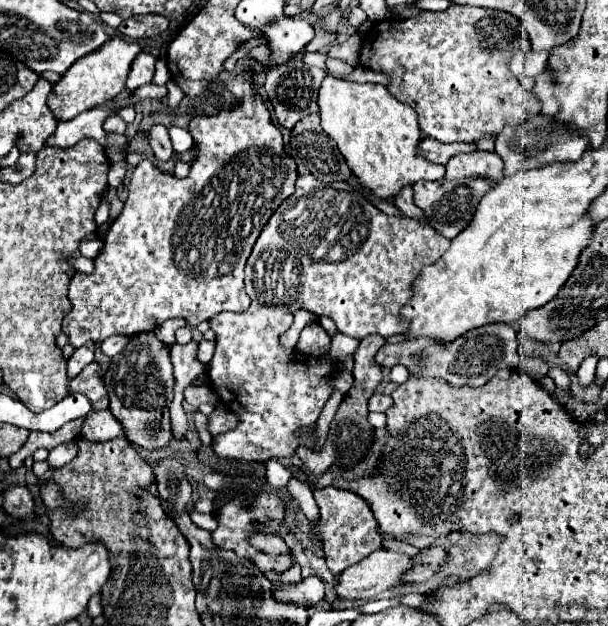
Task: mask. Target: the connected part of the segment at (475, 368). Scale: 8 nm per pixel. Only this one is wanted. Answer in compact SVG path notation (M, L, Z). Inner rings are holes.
M491 323L491 325L477 327L475 331L467 331L467 335L461 335L451 345L447 343L447 347L439 347L439 343L431 343L431 339L409 339L399 345L385 343L379 349L375 361L387 369L395 365L403 365L413 377L439 377L455 387L465 387L465 385L481 387L499 369L517 369L521 363L521 353L519 353L519 341L515 329L511 325Z

